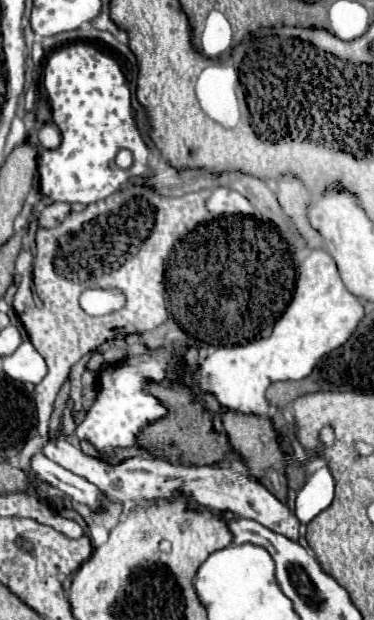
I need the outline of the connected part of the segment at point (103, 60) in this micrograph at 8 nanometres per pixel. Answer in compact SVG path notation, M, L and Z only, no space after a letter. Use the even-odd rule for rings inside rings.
M68 43L56 51L52 51L46 59L44 67L44 89L48 97L48 105L52 111L52 121L62 133L62 143L58 149L42 149L38 159L38 173L40 173L40 191L42 195L50 197L52 201L66 201L66 203L94 203L106 199L114 191L118 191L124 183L132 177L146 175L150 147L142 139L142 133L136 125L136 111L132 109L132 93L130 83L120 67L120 63L100 47L92 43ZM120 149L130 149L134 155L132 169L124 171L116 167L116 153Z

